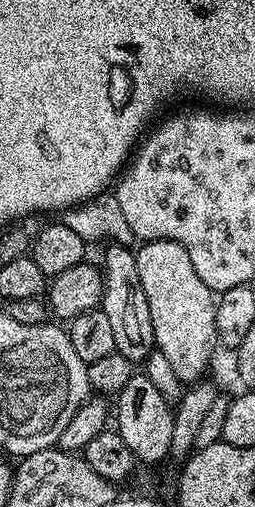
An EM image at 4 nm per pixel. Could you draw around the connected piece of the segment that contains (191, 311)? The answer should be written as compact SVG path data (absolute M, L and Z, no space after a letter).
M146 240L136 249L139 282L143 282L143 294L147 294L147 306L151 310L151 326L153 342L161 350L168 364L182 382L196 382L206 375L209 359L213 356L213 348L217 344L215 330L215 293L195 274L195 266L191 266L191 258L187 250L179 242L170 240Z

